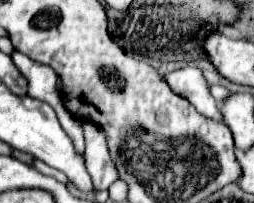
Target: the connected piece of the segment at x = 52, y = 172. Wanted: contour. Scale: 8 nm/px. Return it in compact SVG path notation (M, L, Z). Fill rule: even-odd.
M34 158L34 160L30 162L30 166L32 166L32 168L36 168L38 172L42 172L42 174L46 174L46 176L53 177L64 184L67 184L68 182L68 178L64 173L48 166L48 164L44 164L44 162L40 162L38 158Z

